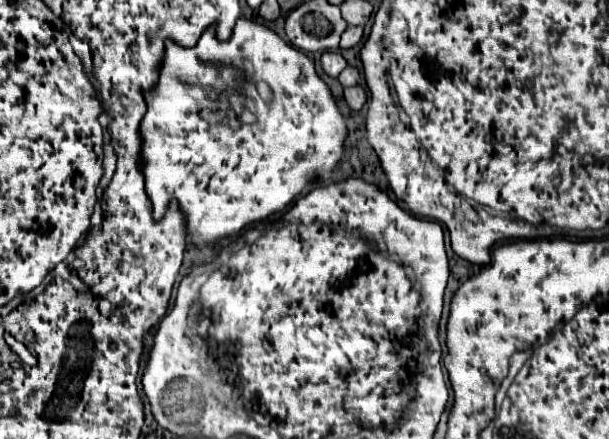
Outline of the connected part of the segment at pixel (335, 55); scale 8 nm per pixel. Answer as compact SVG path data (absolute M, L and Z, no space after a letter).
M327 50L327 52L323 52L323 56L321 56L321 64L323 64L323 70L325 70L329 76L337 78L337 76L341 74L341 70L347 66L347 60L345 60L339 52Z

